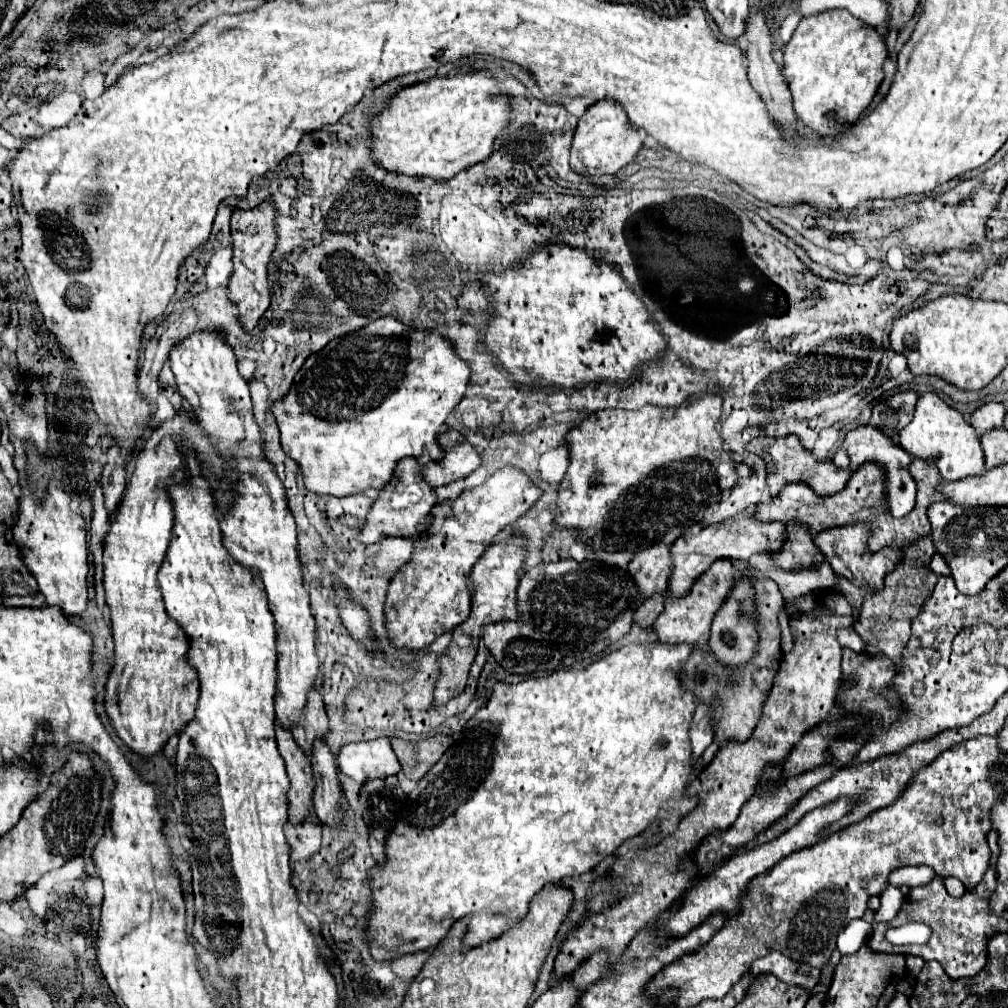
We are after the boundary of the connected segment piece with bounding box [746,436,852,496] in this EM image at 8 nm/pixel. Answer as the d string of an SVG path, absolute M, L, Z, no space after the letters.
M786 436L786 438L754 438L746 444L748 452L754 452L758 456L762 456L762 460L766 462L766 484L770 488L770 494L778 494L784 484L792 484L792 482L804 482L808 484L816 494L820 496L832 496L836 492L842 490L842 486L846 486L848 476L852 474L850 470L840 470L836 468L832 462L816 462L812 458L810 452L806 452L800 444L798 438L794 436Z

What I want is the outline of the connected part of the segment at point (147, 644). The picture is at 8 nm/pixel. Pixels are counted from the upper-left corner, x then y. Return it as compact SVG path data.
M170 438L146 446L146 450L142 448L134 460L130 488L126 488L104 542L104 588L116 644L104 704L120 740L142 758L152 758L170 736L182 734L194 718L200 694L198 674L184 660L188 638L166 614L156 582L174 524L166 488L182 480L186 480L184 460Z

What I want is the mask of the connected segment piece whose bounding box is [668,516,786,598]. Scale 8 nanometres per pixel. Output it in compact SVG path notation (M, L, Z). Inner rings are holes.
M744 516L744 518L734 520L734 522L726 520L726 522L708 526L698 536L682 536L670 548L672 574L670 574L668 592L674 598L682 598L690 592L696 578L700 578L712 566L712 562L716 562L718 558L746 562L752 554L780 550L784 538L786 538L786 524L782 524L782 522L780 524L778 522L758 522L752 516Z

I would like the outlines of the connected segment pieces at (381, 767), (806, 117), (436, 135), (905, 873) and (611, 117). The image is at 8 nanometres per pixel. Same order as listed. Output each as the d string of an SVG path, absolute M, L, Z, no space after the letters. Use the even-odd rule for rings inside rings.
M388 738L344 746L338 754L338 766L358 784L370 778L396 776L400 772L400 762Z
M848 10L822 12L816 16L802 18L790 42L784 48L784 66L782 66L782 76L794 98L796 116L804 122L806 128L810 128L822 138L834 136L834 132L842 132L842 126L848 128L850 124L854 124L872 102L880 82L884 80L882 64L886 56L888 50L884 38L874 28L854 18ZM830 118L836 118L836 128L830 128Z
M488 72L412 84L396 92L370 120L372 160L386 172L450 180L492 154L498 132L508 124L508 108Z
M904 866L904 868L896 868L890 872L888 884L908 886L908 888L926 886L934 876L936 876L936 872L930 866Z
M596 102L584 112L574 130L574 140L570 148L570 168L580 176L616 174L620 168L628 166L636 158L644 138L646 132L638 132L636 126L630 126L622 106L618 106L616 102Z

